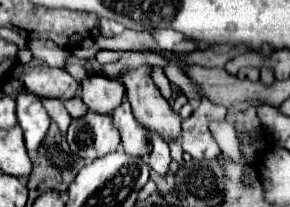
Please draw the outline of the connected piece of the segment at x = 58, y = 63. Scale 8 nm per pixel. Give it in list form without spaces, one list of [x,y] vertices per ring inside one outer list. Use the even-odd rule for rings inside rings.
[[[32,39],[32,41],[28,41],[28,47],[30,47],[34,59],[40,59],[40,61],[44,61],[50,67],[64,67],[66,65],[68,55],[54,41],[48,41],[48,39]]]

